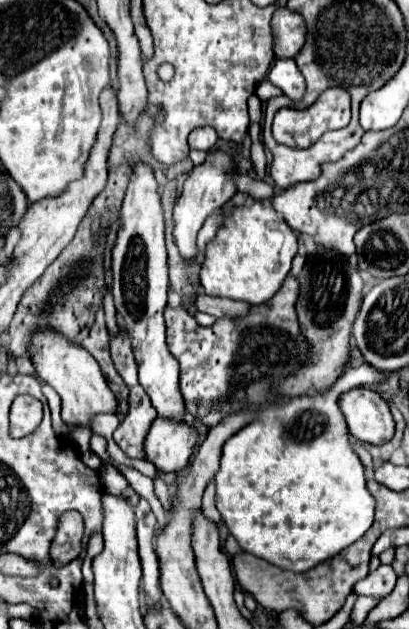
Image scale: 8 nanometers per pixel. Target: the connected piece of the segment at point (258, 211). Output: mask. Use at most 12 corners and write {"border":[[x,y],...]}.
{"border":[[265,203],[225,217],[199,281],[209,297],[259,305],[295,253]]}

